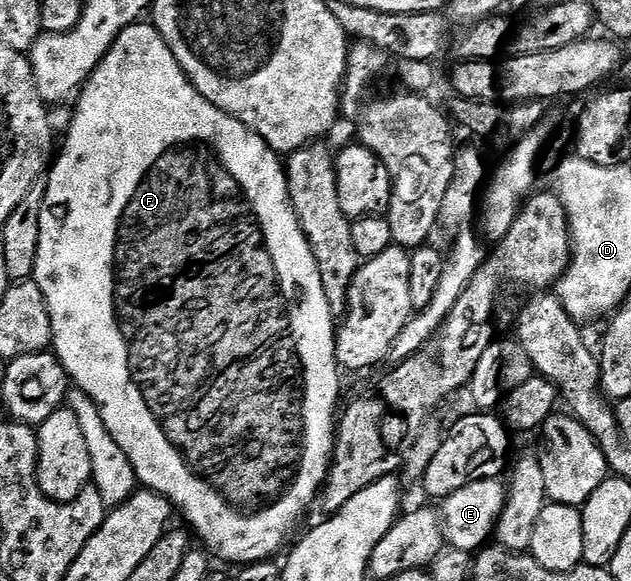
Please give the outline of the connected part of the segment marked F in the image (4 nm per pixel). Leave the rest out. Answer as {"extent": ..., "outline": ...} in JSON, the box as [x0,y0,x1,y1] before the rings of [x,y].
{"extent":[32,20,343,564],"outline":[[[142,20],[142,21],[140,21],[140,22],[138,22],[138,23],[136,23],[136,24],[134,24],[134,25],[132,25],[132,26],[129,26],[129,27],[128,27],[128,28],[127,28],[127,29],[126,29],[126,30],[124,30],[124,31],[123,31],[123,32],[122,32],[122,34],[120,34],[120,35],[118,35],[118,37],[117,37],[117,38],[116,38],[116,39],[115,39],[115,41],[113,41],[113,46],[112,46],[112,47],[110,47],[110,49],[109,49],[109,51],[108,51],[108,52],[107,52],[107,53],[105,53],[105,58],[104,58],[104,59],[102,59],[102,61],[101,61],[101,63],[99,63],[99,65],[98,65],[98,66],[97,66],[97,67],[96,67],[96,68],[95,68],[95,72],[94,72],[94,73],[93,73],[93,75],[92,75],[92,76],[90,76],[90,77],[89,77],[89,79],[87,79],[87,81],[85,81],[85,84],[84,84],[84,86],[82,86],[82,87],[81,87],[81,89],[80,89],[80,91],[79,91],[79,93],[78,93],[78,94],[77,94],[77,95],[76,95],[76,98],[75,98],[75,103],[76,103],[76,102],[77,102],[77,111],[75,111],[75,112],[74,112],[74,114],[73,114],[73,119],[71,119],[71,120],[70,120],[70,122],[69,122],[69,131],[67,131],[67,132],[66,132],[66,134],[65,134],[65,143],[63,143],[63,144],[62,144],[62,146],[61,146],[61,155],[59,155],[59,156],[58,156],[58,158],[57,158],[57,159],[55,159],[55,160],[54,160],[54,162],[53,162],[53,159],[52,159],[52,162],[51,162],[51,169],[50,169],[50,170],[49,170],[49,171],[48,171],[48,174],[49,174],[49,173],[50,173],[50,174],[49,174],[49,182],[48,182],[48,181],[46,181],[46,182],[45,182],[45,183],[44,183],[44,187],[45,187],[45,199],[44,199],[44,200],[43,200],[43,204],[42,204],[42,205],[41,205],[41,223],[40,223],[40,224],[39,224],[39,256],[38,256],[38,257],[37,257],[37,263],[36,263],[36,264],[35,264],[35,272],[34,272],[34,273],[33,273],[33,276],[32,276],[32,281],[34,281],[34,282],[36,282],[36,283],[37,283],[37,287],[39,287],[39,289],[40,289],[40,290],[41,290],[41,291],[42,291],[42,292],[43,292],[43,296],[44,296],[44,297],[45,297],[45,303],[46,303],[46,304],[47,304],[47,308],[48,308],[48,309],[49,309],[49,315],[50,315],[50,316],[51,316],[51,328],[52,328],[52,329],[53,329],[53,340],[52,340],[52,343],[51,343],[51,346],[52,346],[52,349],[53,349],[53,350],[54,350],[54,351],[55,351],[55,353],[56,353],[56,356],[57,356],[57,358],[58,358],[58,360],[59,360],[59,361],[60,361],[60,362],[61,362],[61,363],[62,363],[62,364],[63,364],[63,368],[64,368],[64,369],[65,369],[65,370],[66,370],[66,371],[67,371],[67,372],[68,372],[68,373],[69,373],[69,377],[70,377],[70,379],[71,379],[71,382],[72,382],[72,385],[73,385],[73,386],[74,386],[74,387],[76,387],[76,389],[78,389],[78,390],[81,390],[81,391],[82,391],[82,392],[83,392],[83,393],[85,393],[85,395],[86,395],[86,396],[87,396],[87,397],[88,397],[88,398],[89,398],[89,399],[90,399],[90,400],[91,400],[91,401],[92,401],[92,402],[94,402],[94,404],[95,404],[95,405],[96,405],[96,406],[97,406],[97,407],[98,407],[98,408],[99,408],[99,416],[103,416],[103,424],[107,424],[107,432],[111,432],[111,436],[115,436],[115,444],[119,444],[119,448],[123,448],[123,452],[124,452],[124,453],[125,453],[125,455],[126,455],[126,456],[127,456],[127,460],[131,460],[131,464],[132,464],[132,465],[133,465],[133,471],[135,471],[135,472],[136,472],[136,473],[137,473],[137,480],[138,480],[138,483],[140,483],[140,485],[141,485],[141,486],[142,486],[142,487],[144,487],[144,489],[147,489],[147,490],[154,490],[154,491],[155,491],[155,493],[157,493],[157,494],[162,494],[162,495],[163,495],[163,497],[165,497],[165,498],[167,498],[167,499],[169,499],[169,501],[170,501],[170,503],[172,503],[172,505],[173,505],[173,506],[174,506],[174,507],[176,507],[176,509],[177,509],[177,510],[178,510],[178,511],[179,511],[179,514],[182,514],[182,516],[183,516],[183,517],[185,517],[185,518],[186,518],[186,520],[187,520],[187,521],[189,521],[189,523],[187,523],[187,526],[188,526],[188,529],[189,529],[189,530],[190,530],[190,531],[192,531],[192,533],[193,533],[193,534],[194,534],[194,535],[195,535],[195,538],[196,538],[196,541],[197,541],[197,538],[198,538],[198,540],[199,540],[199,541],[201,541],[201,542],[202,542],[202,543],[201,543],[201,542],[198,542],[198,543],[200,543],[200,545],[201,545],[201,546],[202,546],[202,547],[204,547],[204,549],[205,549],[205,550],[206,550],[206,551],[208,551],[208,553],[209,553],[209,554],[210,554],[210,555],[212,555],[212,557],[213,557],[213,558],[214,558],[214,559],[216,559],[216,558],[215,558],[215,557],[217,557],[217,558],[222,558],[222,560],[223,560],[223,561],[225,561],[225,562],[237,562],[237,563],[236,563],[236,564],[248,564],[248,563],[250,563],[250,562],[264,562],[264,561],[266,561],[266,560],[269,560],[269,559],[272,559],[272,558],[273,558],[273,557],[274,557],[274,556],[277,556],[277,555],[273,555],[273,554],[277,554],[277,553],[279,553],[279,552],[280,552],[280,550],[281,550],[281,545],[283,545],[283,544],[284,544],[284,542],[285,542],[285,541],[287,541],[287,540],[288,540],[288,538],[289,538],[289,533],[291,533],[291,532],[292,532],[292,530],[293,530],[293,529],[295,529],[295,528],[296,528],[296,526],[297,526],[297,521],[299,521],[299,520],[300,520],[300,518],[301,518],[301,517],[303,517],[303,516],[304,516],[304,514],[305,514],[305,509],[307,509],[307,508],[308,508],[308,506],[310,506],[310,507],[312,507],[312,506],[313,506],[313,505],[314,505],[314,503],[316,503],[316,501],[317,501],[317,499],[318,499],[318,497],[319,497],[319,495],[320,495],[320,493],[321,493],[321,487],[322,487],[322,486],[324,486],[324,484],[325,484],[325,477],[327,477],[327,476],[328,476],[328,474],[329,474],[329,464],[330,464],[330,462],[332,462],[332,460],[333,460],[333,444],[334,444],[334,441],[335,441],[335,423],[336,423],[336,422],[337,422],[337,421],[338,421],[338,418],[339,418],[339,406],[338,406],[338,410],[337,410],[337,401],[339,401],[339,400],[340,400],[340,398],[341,398],[341,377],[343,377],[343,374],[342,374],[342,371],[341,371],[341,370],[340,370],[340,369],[339,369],[339,367],[338,367],[338,365],[337,365],[337,336],[336,336],[336,333],[335,333],[335,316],[334,316],[334,314],[333,314],[333,313],[332,313],[332,312],[331,312],[331,308],[330,308],[330,307],[329,307],[329,305],[328,305],[328,304],[327,304],[327,296],[323,296],[323,280],[319,280],[319,268],[318,268],[318,267],[317,267],[317,261],[316,261],[316,260],[315,260],[315,256],[314,256],[314,255],[313,255],[313,253],[312,253],[312,252],[311,252],[311,244],[310,244],[310,243],[309,243],[309,241],[308,241],[308,240],[307,240],[307,236],[306,236],[306,235],[305,235],[305,233],[304,233],[304,232],[303,232],[303,228],[302,228],[302,227],[301,227],[301,225],[300,225],[300,224],[299,224],[299,220],[298,220],[298,219],[297,219],[297,213],[295,213],[295,211],[293,211],[293,203],[292,203],[292,202],[290,202],[290,201],[289,201],[289,185],[288,185],[288,184],[287,184],[287,182],[286,182],[286,180],[285,180],[285,171],[284,171],[284,169],[283,169],[283,162],[282,162],[282,159],[281,159],[281,158],[280,158],[280,157],[279,157],[279,155],[278,155],[278,153],[277,153],[277,151],[275,151],[275,150],[273,150],[273,149],[272,149],[272,148],[271,148],[271,147],[270,147],[270,146],[268,146],[268,145],[267,145],[267,144],[266,144],[266,142],[264,142],[264,141],[263,141],[263,140],[262,140],[262,138],[260,138],[260,136],[259,136],[259,135],[258,135],[258,134],[256,134],[256,133],[255,133],[255,132],[251,132],[251,131],[250,131],[250,130],[249,130],[249,129],[248,129],[248,128],[246,128],[246,127],[245,127],[245,126],[244,126],[244,124],[242,124],[242,122],[240,122],[240,121],[239,121],[239,120],[235,120],[235,119],[234,119],[234,118],[232,118],[232,117],[231,117],[231,115],[230,115],[230,114],[224,114],[224,113],[223,113],[223,112],[222,112],[222,110],[221,110],[221,109],[219,109],[219,108],[218,108],[218,107],[217,107],[217,106],[212,106],[212,105],[211,105],[211,104],[210,104],[210,102],[209,102],[209,101],[208,101],[208,100],[207,100],[207,99],[206,99],[206,98],[205,98],[205,97],[203,97],[203,95],[201,95],[201,94],[200,94],[200,93],[199,93],[199,91],[197,91],[197,90],[196,90],[196,88],[194,88],[194,86],[193,86],[193,85],[192,85],[192,84],[190,84],[190,83],[189,83],[189,78],[188,78],[188,77],[187,77],[187,76],[186,76],[186,75],[185,75],[185,73],[184,73],[184,72],[183,72],[183,68],[182,68],[182,67],[181,67],[181,66],[180,66],[180,64],[178,64],[178,62],[177,62],[177,61],[176,61],[176,60],[175,60],[175,56],[174,56],[174,55],[173,55],[173,53],[172,53],[172,52],[171,52],[171,48],[170,48],[170,47],[169,47],[169,46],[168,46],[168,45],[167,45],[167,43],[165,43],[165,41],[164,41],[164,40],[163,40],[163,36],[162,36],[162,35],[161,35],[161,33],[160,33],[160,32],[159,32],[159,31],[157,31],[157,27],[156,27],[156,26],[154,26],[154,25],[152,25],[152,24],[150,24],[150,23],[149,23],[149,22],[148,22],[148,21],[145,21],[145,20]]]}

